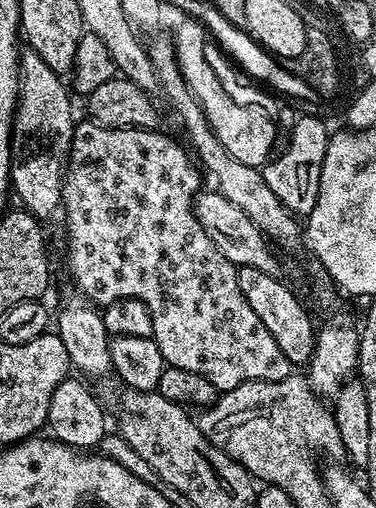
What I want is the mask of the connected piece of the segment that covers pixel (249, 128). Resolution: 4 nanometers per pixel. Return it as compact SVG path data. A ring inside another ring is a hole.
M187 22L176 28L176 60L180 64L180 72L188 82L188 87L202 106L214 134L218 134L218 142L226 146L226 150L238 162L246 162L246 166L260 168L268 163L273 155L272 147L276 144L276 124L260 108L247 108L244 104L235 104L230 93L224 89L218 73L212 69L208 61L208 52L204 49L206 32L199 23Z

